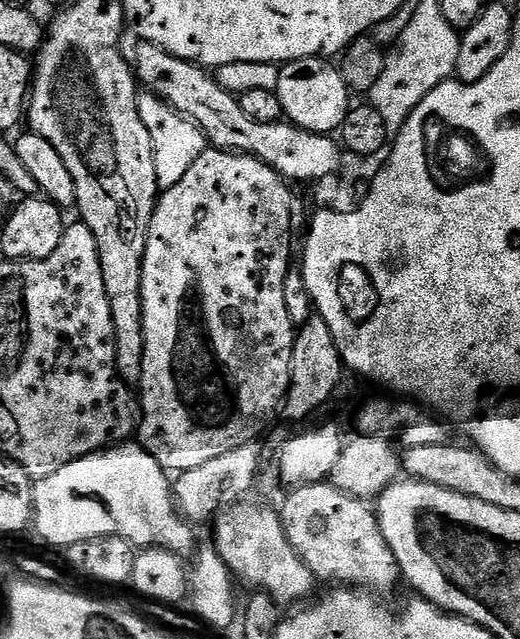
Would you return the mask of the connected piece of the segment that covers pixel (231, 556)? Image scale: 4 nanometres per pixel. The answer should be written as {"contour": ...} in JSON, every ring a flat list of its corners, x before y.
{"contour":[[239,503,230,506,229,509,218,514,213,522,214,538,212,544,217,549,220,559,224,559,224,563,234,574,239,582,242,581,246,585,251,585,251,590,261,591,269,595,269,597,277,601,283,607,294,605,297,601,305,602,310,592,316,586,316,578,308,566,304,563,304,559,300,559,300,555,292,547,292,543,288,541,288,535,282,526,282,518,277,508,269,509,266,505,246,505,247,503]]}

